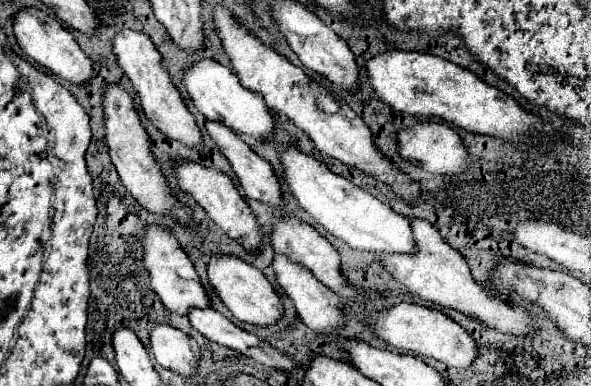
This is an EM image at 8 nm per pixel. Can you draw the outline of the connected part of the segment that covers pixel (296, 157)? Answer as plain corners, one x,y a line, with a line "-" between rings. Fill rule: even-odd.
288,147
282,153
284,177
298,199
300,207
312,215
316,223
320,223
330,235
342,239
346,245
358,251
374,251
374,253
416,253
416,241
412,235
410,221
384,203
380,203
368,191
352,185
340,175
334,175
324,165
320,165
314,157
304,155
296,147

